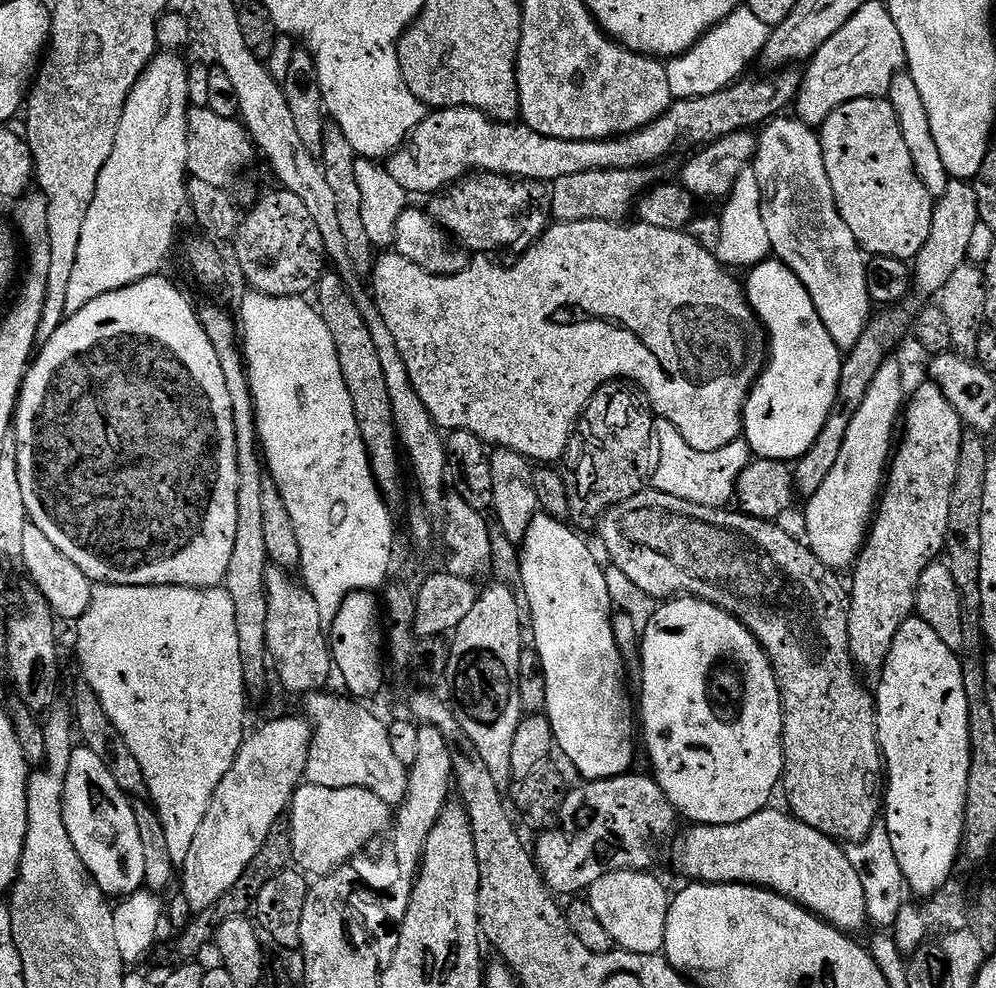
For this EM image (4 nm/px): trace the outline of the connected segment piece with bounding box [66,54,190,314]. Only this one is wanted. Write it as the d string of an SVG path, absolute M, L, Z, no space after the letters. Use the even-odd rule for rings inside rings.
M157 54L148 64L148 69L138 78L134 90L130 90L130 98L126 98L126 106L122 110L122 122L118 122L118 138L114 142L114 151L106 166L102 166L102 174L98 174L98 190L94 190L94 202L86 214L86 223L82 226L82 239L78 242L78 259L74 261L74 274L66 285L66 310L69 314L82 310L94 298L102 298L102 294L110 294L114 290L122 290L131 284L145 280L147 276L157 275L172 248L172 239L176 236L176 223L180 220L180 211L185 211L188 198L186 173L188 170L188 101L187 76L189 65L180 61L176 54Z

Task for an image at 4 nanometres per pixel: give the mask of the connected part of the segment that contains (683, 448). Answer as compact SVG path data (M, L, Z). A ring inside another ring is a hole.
M657 419L656 437L660 447L660 457L658 470L651 483L655 491L707 508L724 508L733 503L736 483L742 470L746 470L750 462L747 440L743 438L735 440L730 442L730 446L722 446L722 450L713 452L694 450L694 446L690 446L690 442L686 442L686 438L682 438L682 434L678 434L678 430L670 426L670 422L662 419Z

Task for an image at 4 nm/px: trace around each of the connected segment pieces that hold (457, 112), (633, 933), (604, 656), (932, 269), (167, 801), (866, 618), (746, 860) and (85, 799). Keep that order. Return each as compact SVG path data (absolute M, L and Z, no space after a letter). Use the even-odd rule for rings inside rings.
M780 70L775 74L764 74L761 80L748 80L749 78L741 78L736 81L730 88L725 88L724 91L718 94L710 94L702 98L690 98L689 100L676 100L668 108L666 114L662 118L658 118L650 126L639 128L636 132L631 132L628 136L614 136L610 140L563 140L562 138L550 138L546 134L538 134L534 130L530 130L528 125L523 122L501 122L499 120L492 120L485 112L479 112L473 108L441 108L439 110L432 110L425 115L424 120L409 136L404 147L398 149L393 156L388 157L386 161L386 171L390 174L390 178L394 178L394 182L398 182L398 186L402 186L405 192L415 194L417 192L420 196L425 198L431 197L433 194L461 181L469 174L477 172L496 172L499 176L511 176L517 180L538 180L541 182L551 182L558 178L566 178L573 174L590 174L590 170L630 170L631 168L637 170L647 169L647 164L656 164L659 160L664 160L672 151L675 150L679 144L696 144L695 146L707 146L716 140L722 139L723 136L729 136L735 132L747 132L749 130L759 129L761 126L777 119L781 114L793 107L796 102L796 95L800 92L800 81L802 79L801 73L796 70Z
M607 872L594 882L586 893L598 922L606 926L613 945L617 949L633 952L639 956L654 956L663 953L666 938L666 918L670 903L670 892L658 877L647 872Z
M537 514L530 522L521 549L520 584L524 587L527 611L528 608L532 611L532 636L536 639L534 650L540 655L546 678L544 712L552 727L555 747L572 763L581 781L613 780L633 771L636 744L632 739L638 736L638 720L634 715L633 697L632 700L628 697L629 681L624 659L618 650L618 642L614 642L614 605L610 590L606 590L604 568L579 535L583 536L563 519Z
M949 179L948 186L943 194L937 197L932 209L932 222L930 228L930 237L922 246L916 259L912 262L912 286L924 298L928 296L935 297L941 293L941 290L946 286L950 277L964 263L967 263L970 244L976 226L980 223L980 211L978 210L978 198L975 185L972 185L967 180Z
M105 584L92 589L92 601L86 610L86 614L82 614L80 620L75 621L76 628L76 656L80 659L80 668L84 671L82 676L83 683L89 684L94 690L94 694L98 696L102 702L102 710L106 710L106 714L110 714L110 722L114 722L114 726L118 726L118 734L122 734L122 738L126 738L126 746L130 746L130 750L134 754L134 758L138 758L138 766L142 766L142 774L144 781L148 783L147 795L150 797L150 803L160 816L162 826L166 830L166 842L170 846L170 858L178 865L182 866L186 862L186 854L190 854L190 845L194 842L194 837L198 835L198 826L202 826L202 818L206 818L206 810L210 806L210 798L214 798L214 790L218 790L218 780L226 778L226 768L234 766L238 750L244 744L246 729L244 729L244 696L246 697L246 689L244 686L244 667L242 666L242 654L238 650L238 622L234 618L234 598L230 598L227 587L219 588L187 588L186 586L174 586L173 584L151 584L150 586L130 586L129 584ZM216 756L224 756L223 766L217 768L216 772Z
M927 382L917 390L911 393L910 399L906 404L906 411L902 416L902 432L904 428L905 440L899 441L898 447L894 452L894 459L891 461L890 467L886 473L886 483L882 488L882 495L878 501L878 511L875 513L874 521L870 526L868 539L864 542L864 548L860 551L860 557L857 558L854 567L851 569L852 584L850 580L850 595L848 597L848 637L850 638L850 654L859 671L879 673L884 667L886 658L890 654L890 646L894 646L894 634L898 634L898 630L902 626L902 622L906 622L908 617L913 615L916 610L916 591L918 590L918 582L922 579L922 573L925 572L926 566L937 563L941 559L942 553L945 551L948 543L948 527L950 526L950 496L951 488L954 486L955 475L958 472L959 451L962 447L962 440L966 431L965 424L960 420L958 412L946 400L939 385L933 382Z
M769 806L737 824L698 824L689 827L689 832L679 837L680 845L676 848L676 864L681 874L689 876L689 881L702 884L752 884L755 888L766 888L795 904L801 904L807 912L813 912L842 932L860 934L856 932L862 931L864 924L869 923L866 893L847 851L833 837L814 830L814 826L806 826L806 822L784 812L779 812L776 806Z
M83 746L77 747L70 758L64 791L64 817L66 830L70 830L70 842L74 842L74 850L78 850L78 858L86 862L86 870L90 870L105 894L110 898L127 898L145 887L146 862L142 855L142 837L138 834L138 822L134 818L133 801L120 789L118 782L110 778L110 770L106 770L102 758Z

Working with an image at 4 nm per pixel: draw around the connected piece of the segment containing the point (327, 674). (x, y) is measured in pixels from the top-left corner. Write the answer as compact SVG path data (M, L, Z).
M275 566L265 574L268 605L266 606L266 644L274 676L288 692L299 698L327 689L328 679L334 676L332 645L326 625L318 614L314 594L296 580L291 571Z

